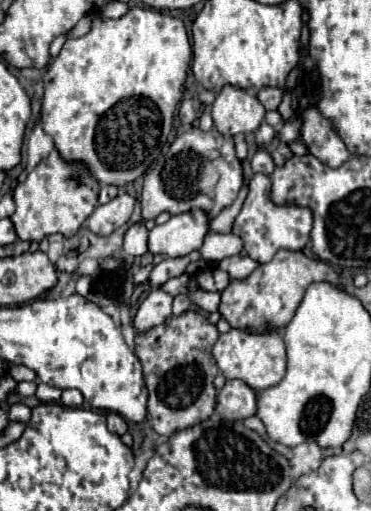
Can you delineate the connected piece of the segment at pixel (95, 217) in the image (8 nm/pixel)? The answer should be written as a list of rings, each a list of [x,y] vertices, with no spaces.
[[[121,191],[109,203],[95,207],[95,211],[87,219],[87,227],[97,235],[109,235],[129,221],[133,213],[133,205],[135,205],[135,197]]]

